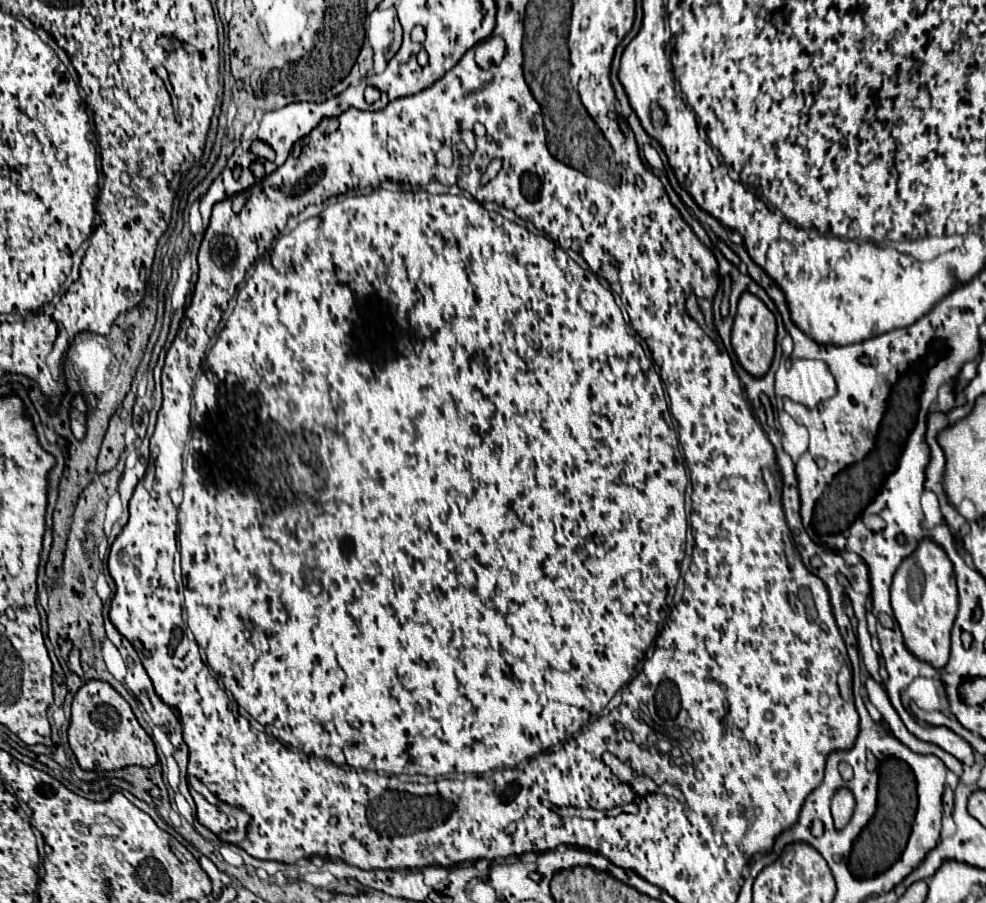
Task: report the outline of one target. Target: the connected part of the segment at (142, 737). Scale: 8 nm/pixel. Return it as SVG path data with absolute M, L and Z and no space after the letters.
M86 681L72 701L68 743L84 771L118 771L130 765L154 767L158 763L150 735L140 727L130 705L104 681Z

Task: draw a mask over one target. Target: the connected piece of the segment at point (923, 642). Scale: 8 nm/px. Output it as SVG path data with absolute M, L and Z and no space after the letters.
M924 539L918 549L906 557L892 581L892 609L900 625L906 649L920 661L942 669L950 657L950 631L958 611L958 591L954 569L944 551L930 539Z

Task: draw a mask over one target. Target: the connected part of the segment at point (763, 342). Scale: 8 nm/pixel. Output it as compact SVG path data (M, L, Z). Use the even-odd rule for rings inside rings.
M742 293L738 301L738 311L734 317L732 327L732 349L740 361L740 365L752 375L752 377L764 377L772 365L774 359L774 347L776 347L776 317L774 313L752 293Z

